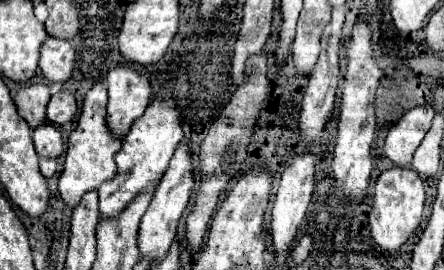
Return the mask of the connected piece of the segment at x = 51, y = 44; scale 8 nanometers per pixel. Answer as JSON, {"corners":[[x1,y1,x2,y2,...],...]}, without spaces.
{"corners":[[48,36,40,48,40,70,52,82,64,82,74,68,74,48,68,40]]}

